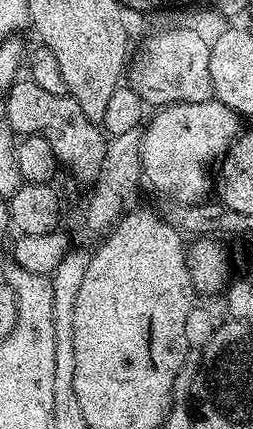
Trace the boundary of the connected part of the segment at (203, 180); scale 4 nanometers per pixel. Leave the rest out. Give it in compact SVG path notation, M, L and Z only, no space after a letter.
M212 100L209 102L175 102L172 106L156 109L152 114L155 115L152 118L150 115L149 121L142 127L143 139L139 145L146 185L151 185L157 193L164 194L167 198L176 198L174 201L179 204L202 203L213 186L212 175L210 173L207 175L207 165L211 161L214 163L222 159L237 137L235 111L225 104Z

